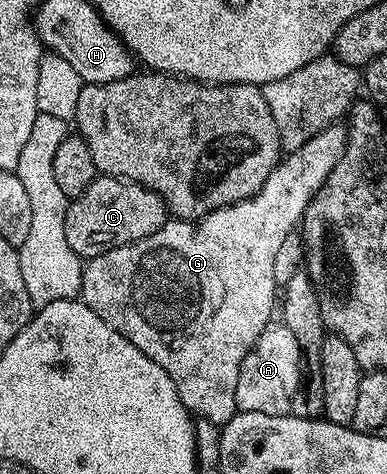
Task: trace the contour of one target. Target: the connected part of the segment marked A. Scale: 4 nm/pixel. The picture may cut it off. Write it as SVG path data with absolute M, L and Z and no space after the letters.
M283 321L269 323L250 353L246 353L246 361L242 361L242 369L238 373L237 408L250 413L289 414L290 401L294 401L301 374L302 356L294 333L286 329Z

